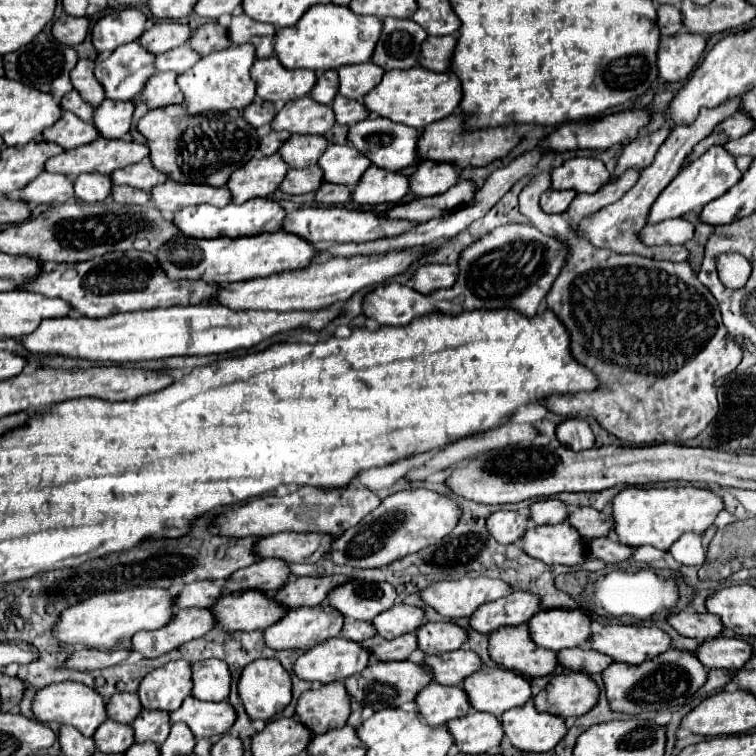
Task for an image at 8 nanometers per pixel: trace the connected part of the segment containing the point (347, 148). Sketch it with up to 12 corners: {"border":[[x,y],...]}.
{"border":[[331,143],[319,165],[325,181],[355,187],[373,163],[351,147]]}

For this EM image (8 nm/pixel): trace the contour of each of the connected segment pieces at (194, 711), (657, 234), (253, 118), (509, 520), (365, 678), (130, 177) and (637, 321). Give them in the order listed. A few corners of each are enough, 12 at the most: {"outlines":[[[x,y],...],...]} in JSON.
{"outlines":[[[195,697],[169,715],[197,739],[223,735],[237,713],[229,701]],[[685,219],[647,223],[645,245],[681,245],[693,237]],[[257,101],[245,107],[245,117],[255,129],[269,125],[275,115],[273,103]],[[497,511],[487,527],[499,543],[519,543],[529,515]],[[413,661],[379,663],[345,679],[373,711],[401,707],[431,681]],[[149,161],[113,171],[115,185],[151,191],[167,181]],[[593,247],[545,297],[593,393],[553,395],[631,445],[697,437],[743,349],[689,263]]]}

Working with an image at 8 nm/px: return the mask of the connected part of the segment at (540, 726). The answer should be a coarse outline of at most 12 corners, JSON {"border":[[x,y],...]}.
{"border":[[531,701],[503,713],[509,741],[529,753],[551,751],[567,735],[565,717]]}

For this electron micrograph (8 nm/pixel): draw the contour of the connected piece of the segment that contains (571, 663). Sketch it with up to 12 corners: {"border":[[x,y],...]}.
{"border":[[589,647],[563,649],[559,661],[567,671],[603,673],[615,663]]}

